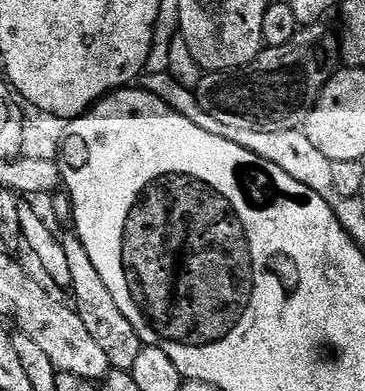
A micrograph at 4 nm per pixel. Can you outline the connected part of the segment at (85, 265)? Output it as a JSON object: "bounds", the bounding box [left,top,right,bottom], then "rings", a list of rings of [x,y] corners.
{"bounds":[62,234,142,372],"rings":[[[68,234],[68,237],[63,237],[62,243],[67,264],[70,265],[70,294],[73,296],[71,299],[74,301],[76,313],[82,318],[86,330],[90,330],[94,342],[102,346],[109,365],[117,372],[131,372],[142,345],[134,326],[130,326],[130,318],[126,318],[122,310],[118,310],[118,302],[114,302],[114,294],[106,290],[106,282],[102,282],[102,274],[94,270],[94,262],[90,262],[90,254],[86,254],[86,246],[82,246],[77,236]]]}

